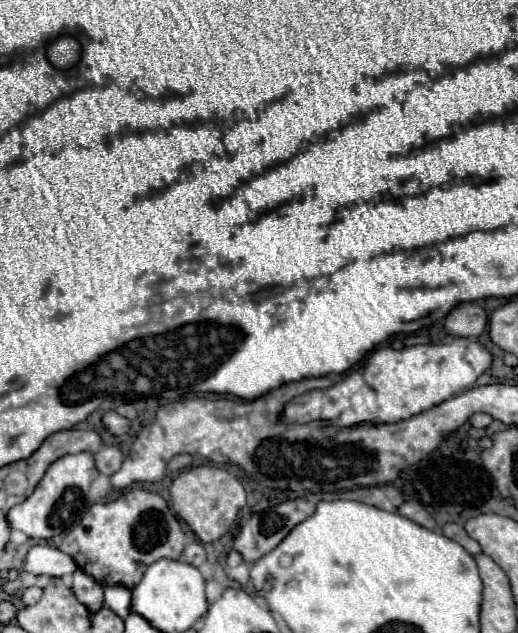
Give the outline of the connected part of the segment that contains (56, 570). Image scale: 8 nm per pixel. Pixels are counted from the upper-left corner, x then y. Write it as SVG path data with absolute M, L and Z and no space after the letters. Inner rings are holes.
M35 545L27 553L23 569L33 575L63 577L63 575L71 575L77 569L77 563L69 555L63 555L63 551L59 551L55 547Z

